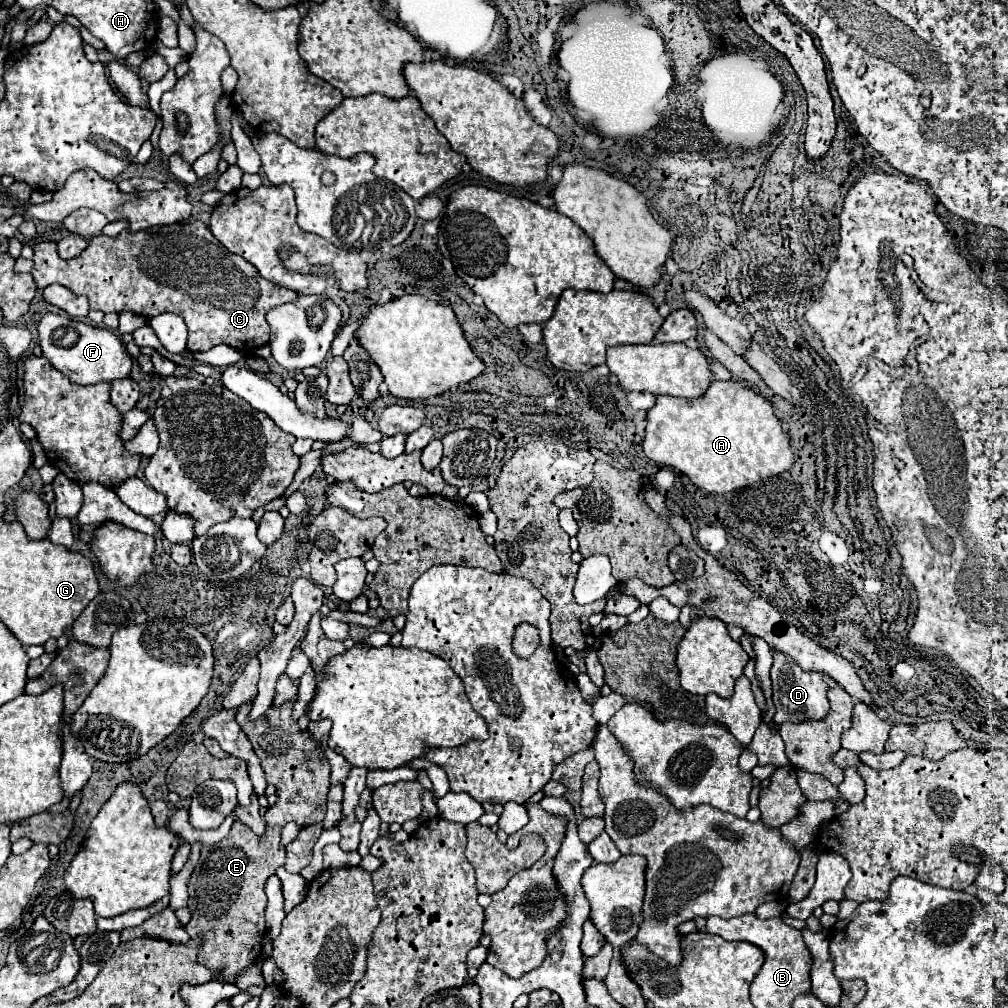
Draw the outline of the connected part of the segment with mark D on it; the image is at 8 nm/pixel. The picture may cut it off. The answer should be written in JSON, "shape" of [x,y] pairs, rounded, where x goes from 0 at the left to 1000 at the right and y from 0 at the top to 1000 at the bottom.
{"shape":[[[766,644],[766,693],[770,699],[770,711],[768,717],[778,717],[778,715],[798,715],[798,713],[817,713],[815,709],[821,707],[821,695],[819,695],[819,676],[817,670],[812,666],[798,666],[796,662],[792,662],[792,658],[788,658],[786,652],[772,648],[770,644]]]}

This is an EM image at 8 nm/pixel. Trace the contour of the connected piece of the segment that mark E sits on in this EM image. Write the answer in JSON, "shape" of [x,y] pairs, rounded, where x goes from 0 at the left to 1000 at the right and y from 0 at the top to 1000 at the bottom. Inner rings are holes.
{"shape":[[[232,814],[228,826],[214,836],[214,840],[200,840],[200,848],[196,858],[192,860],[192,866],[187,874],[187,902],[190,902],[190,912],[185,918],[185,924],[188,930],[200,930],[200,945],[198,953],[202,953],[210,961],[218,961],[216,971],[232,975],[234,967],[248,957],[248,953],[254,953],[260,947],[260,930],[264,924],[262,918],[262,902],[264,902],[264,888],[262,878],[268,868],[274,866],[276,860],[282,858],[282,840],[278,838],[278,826],[280,820],[264,820],[262,828],[254,828],[246,820],[242,820],[240,814]]]}

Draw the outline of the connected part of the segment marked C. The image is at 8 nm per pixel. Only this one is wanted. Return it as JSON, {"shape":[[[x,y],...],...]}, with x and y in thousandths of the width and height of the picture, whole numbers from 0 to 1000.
{"shape":[[[200,219],[190,221],[175,221],[149,225],[143,229],[121,229],[115,235],[95,233],[89,237],[87,245],[73,257],[60,257],[54,239],[44,239],[34,243],[34,279],[38,287],[46,283],[58,281],[67,285],[75,293],[85,293],[89,299],[89,307],[97,307],[103,311],[109,309],[131,309],[135,313],[153,314],[159,311],[177,311],[187,322],[187,348],[206,348],[212,342],[228,342],[236,348],[248,348],[252,344],[260,344],[266,340],[266,322],[264,311],[270,305],[282,303],[294,297],[294,291],[282,285],[276,285],[262,275],[258,275],[256,267],[248,263],[244,257],[224,249],[222,243],[206,229]]]}

